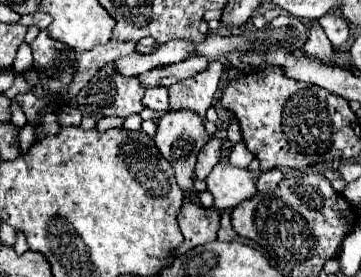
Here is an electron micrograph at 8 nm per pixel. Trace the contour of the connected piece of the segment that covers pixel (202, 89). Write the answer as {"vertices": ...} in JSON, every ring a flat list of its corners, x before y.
{"vertices":[[210,61,202,73,196,73,190,79,178,81,168,87,170,91,170,109,190,109,196,111,206,125,208,135,216,133,216,125,206,121,206,109,214,101,214,93,218,89,218,81,222,77,222,63]]}

